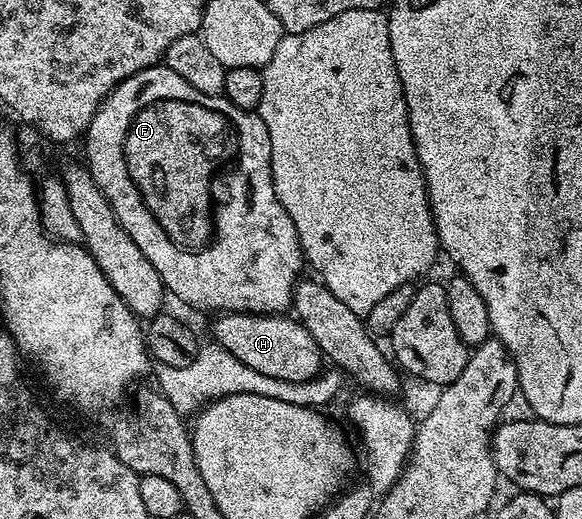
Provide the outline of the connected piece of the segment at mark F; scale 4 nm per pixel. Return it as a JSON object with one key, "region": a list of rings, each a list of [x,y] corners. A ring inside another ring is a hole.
{"region":[[[160,64],[129,76],[118,88],[111,91],[111,95],[99,105],[99,110],[89,124],[85,135],[86,142],[85,165],[90,170],[93,180],[97,180],[101,192],[105,192],[125,232],[133,236],[133,244],[137,244],[137,248],[141,248],[141,252],[149,256],[149,264],[157,268],[164,287],[170,293],[172,290],[187,306],[225,314],[283,314],[292,309],[291,298],[295,294],[295,283],[300,281],[302,275],[299,273],[305,270],[305,259],[297,236],[297,228],[293,220],[289,220],[289,212],[285,212],[273,188],[269,128],[265,128],[258,113],[237,108],[237,104],[218,94],[197,92],[193,84],[181,80],[177,72],[173,72],[165,64]]]}

